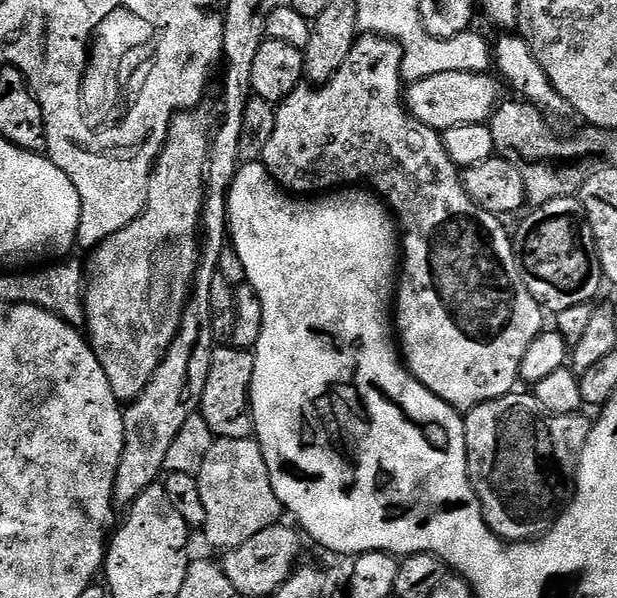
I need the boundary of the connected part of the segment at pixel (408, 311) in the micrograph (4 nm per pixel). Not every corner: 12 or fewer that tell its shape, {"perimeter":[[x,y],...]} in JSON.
{"perimeter":[[363,35],[275,110],[292,195],[370,187],[401,230],[407,369],[460,411],[520,384],[545,310],[504,218]]}

